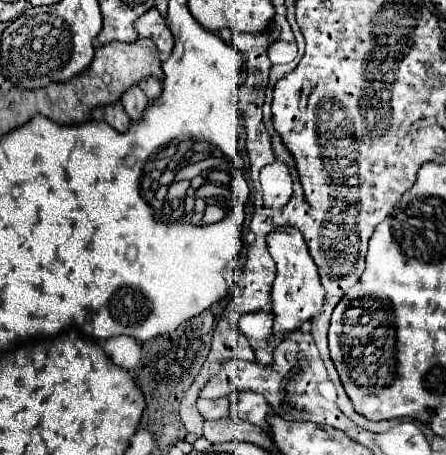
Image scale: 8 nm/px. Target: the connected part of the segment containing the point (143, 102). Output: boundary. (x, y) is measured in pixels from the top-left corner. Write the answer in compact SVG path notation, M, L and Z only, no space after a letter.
M138 85L126 89L126 93L122 95L120 101L122 101L128 117L134 119L134 121L142 117L144 109L146 109L146 105L148 105L148 97L144 97L144 91L142 91Z

